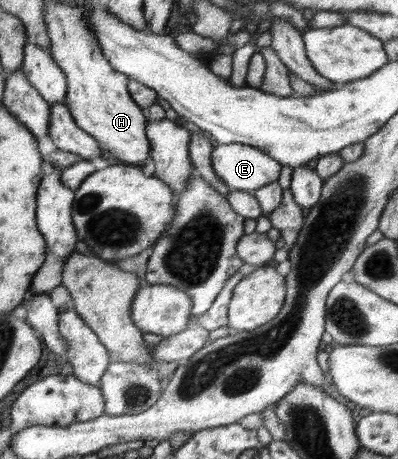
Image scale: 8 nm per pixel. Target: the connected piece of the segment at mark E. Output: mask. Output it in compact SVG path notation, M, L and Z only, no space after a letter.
M229 143L213 147L211 164L216 175L230 188L230 190L247 191L263 189L263 186L278 180L283 165L271 158L265 151L248 144Z

